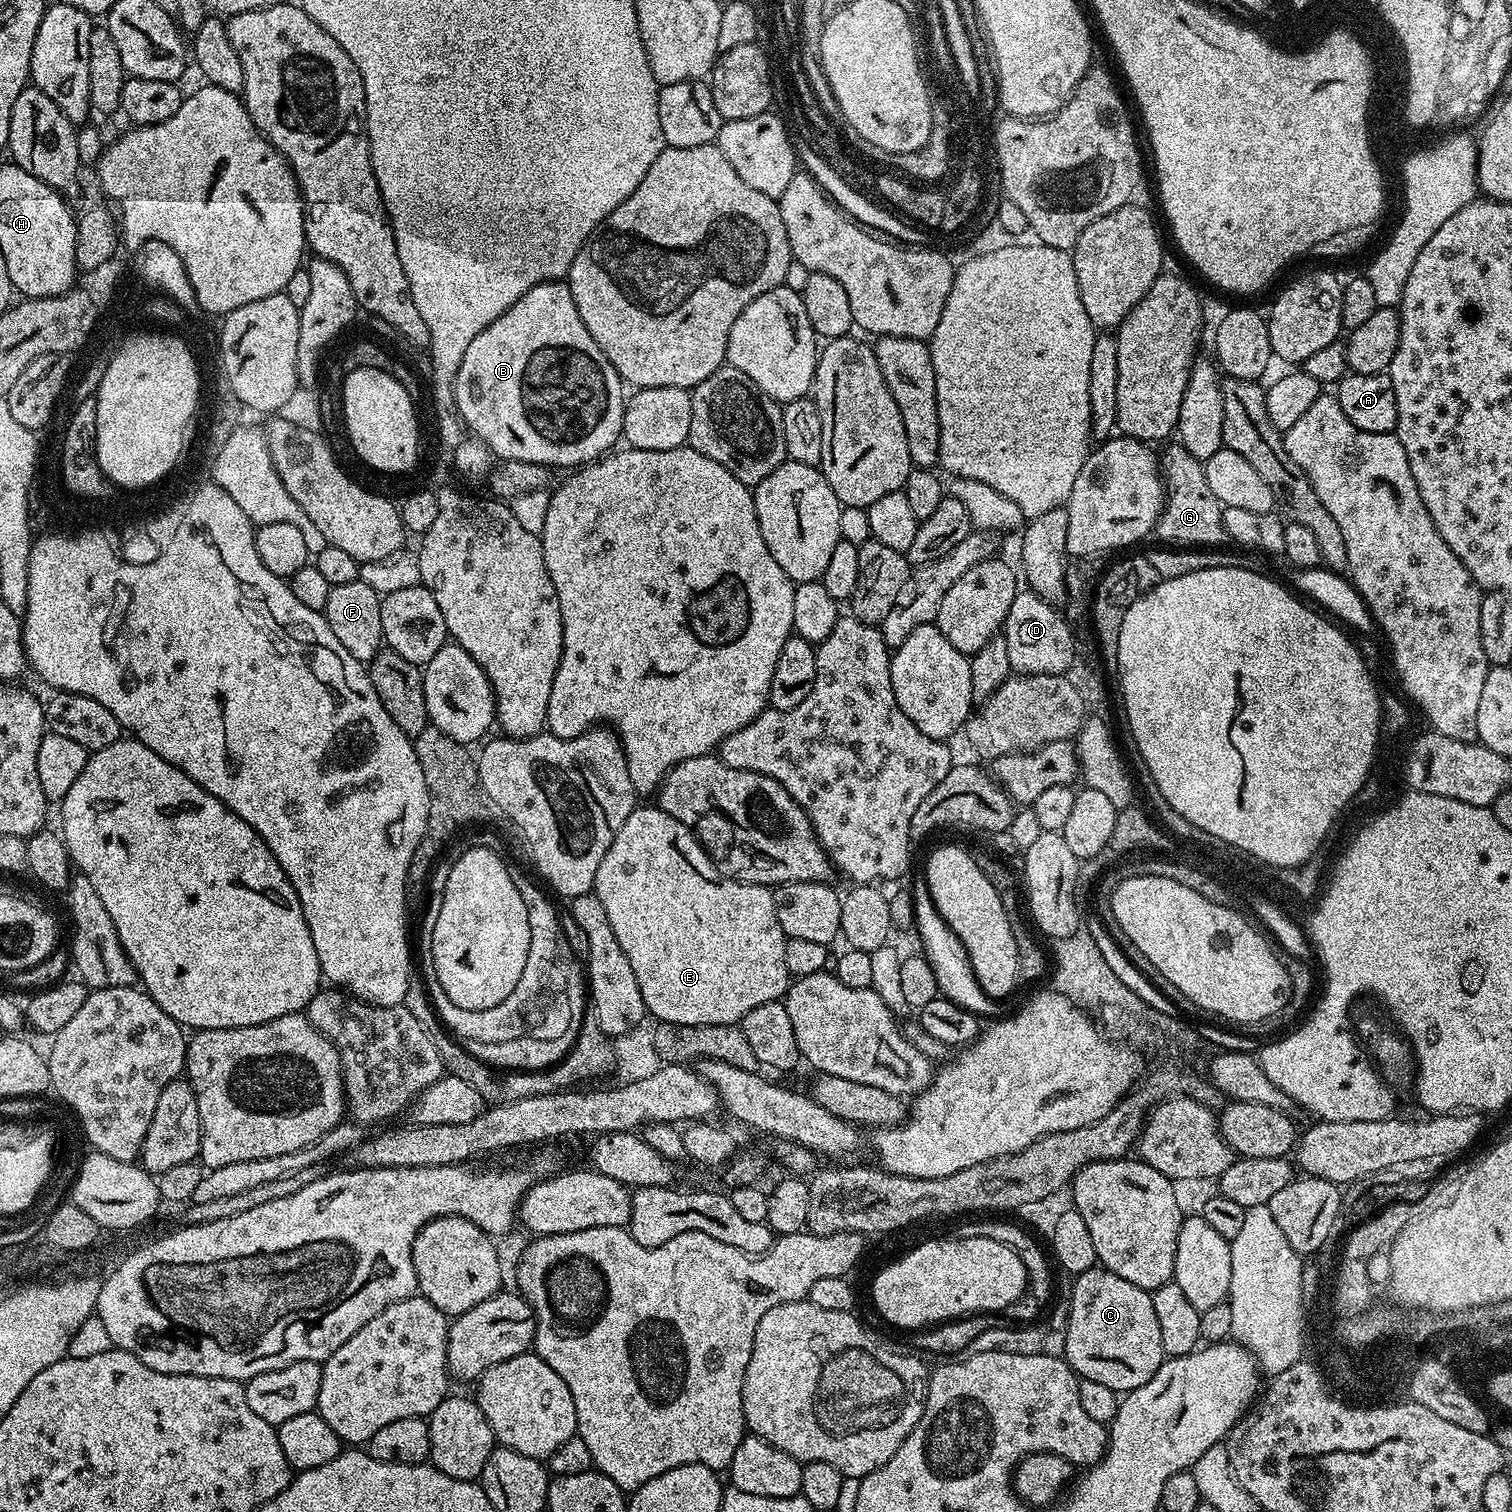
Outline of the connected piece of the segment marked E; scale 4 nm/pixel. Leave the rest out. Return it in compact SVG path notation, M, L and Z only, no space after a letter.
M637 806L622 822L622 830L614 834L614 842L610 842L610 850L602 858L596 875L594 894L602 907L606 909L606 918L610 918L610 926L614 926L614 938L618 938L618 946L622 946L622 954L626 954L630 967L634 969L634 978L638 978L638 990L642 990L642 1002L647 1015L657 1016L657 1021L665 1024L734 1024L739 1025L740 1019L754 1006L762 1006L771 1000L780 1000L788 991L790 977L786 970L786 939L782 926L778 926L778 914L774 914L773 889L763 884L744 884L740 880L732 880L723 876L712 865L712 859L704 853L704 848L695 834L682 822L678 822L670 814L666 814L658 806L644 808Z

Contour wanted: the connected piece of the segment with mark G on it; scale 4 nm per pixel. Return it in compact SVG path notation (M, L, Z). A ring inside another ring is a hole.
M1178 442L1167 445L1164 456L1159 457L1162 475L1166 481L1166 499L1160 509L1160 517L1154 529L1168 546L1220 546L1228 540L1224 529L1224 508L1214 498L1210 485L1206 482L1203 463L1194 458Z

